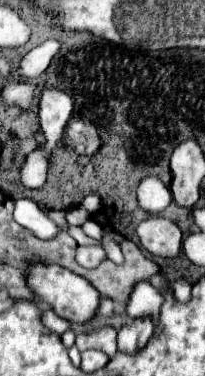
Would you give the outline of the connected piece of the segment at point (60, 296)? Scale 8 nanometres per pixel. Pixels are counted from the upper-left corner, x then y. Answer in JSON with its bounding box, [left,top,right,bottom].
[26,267,100,323]

